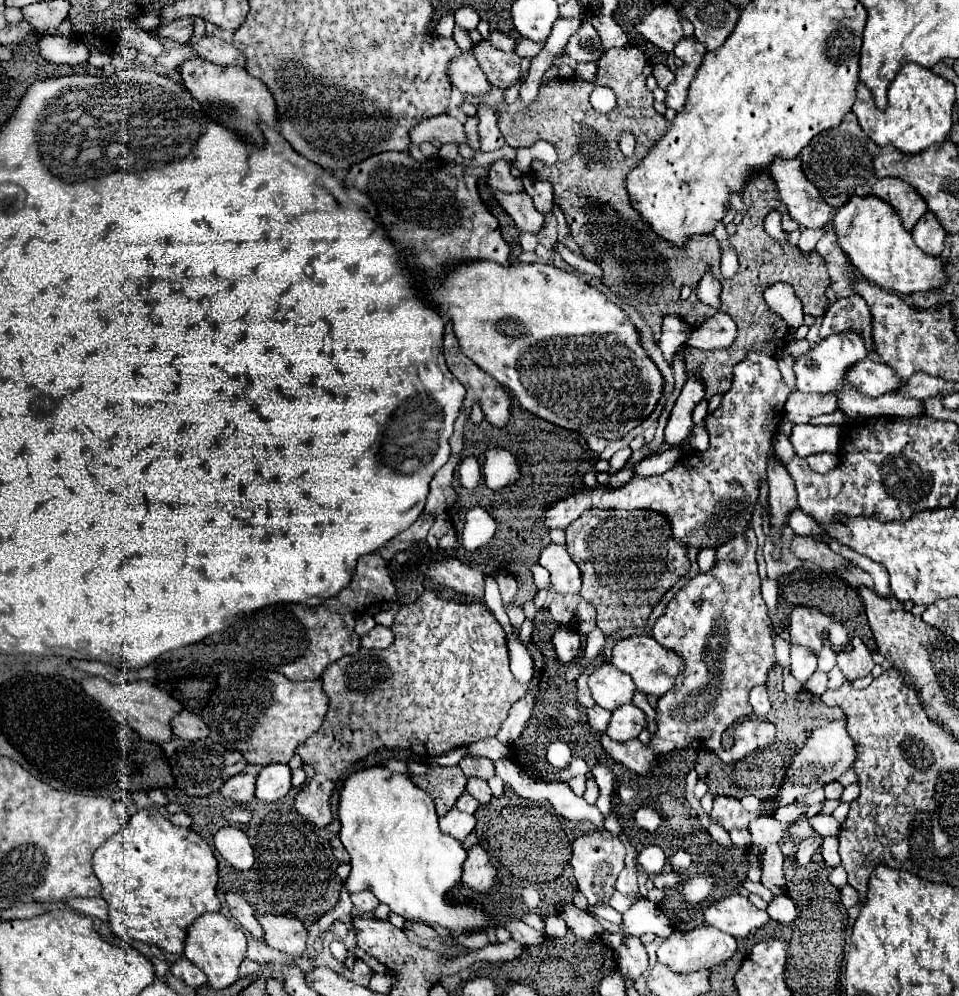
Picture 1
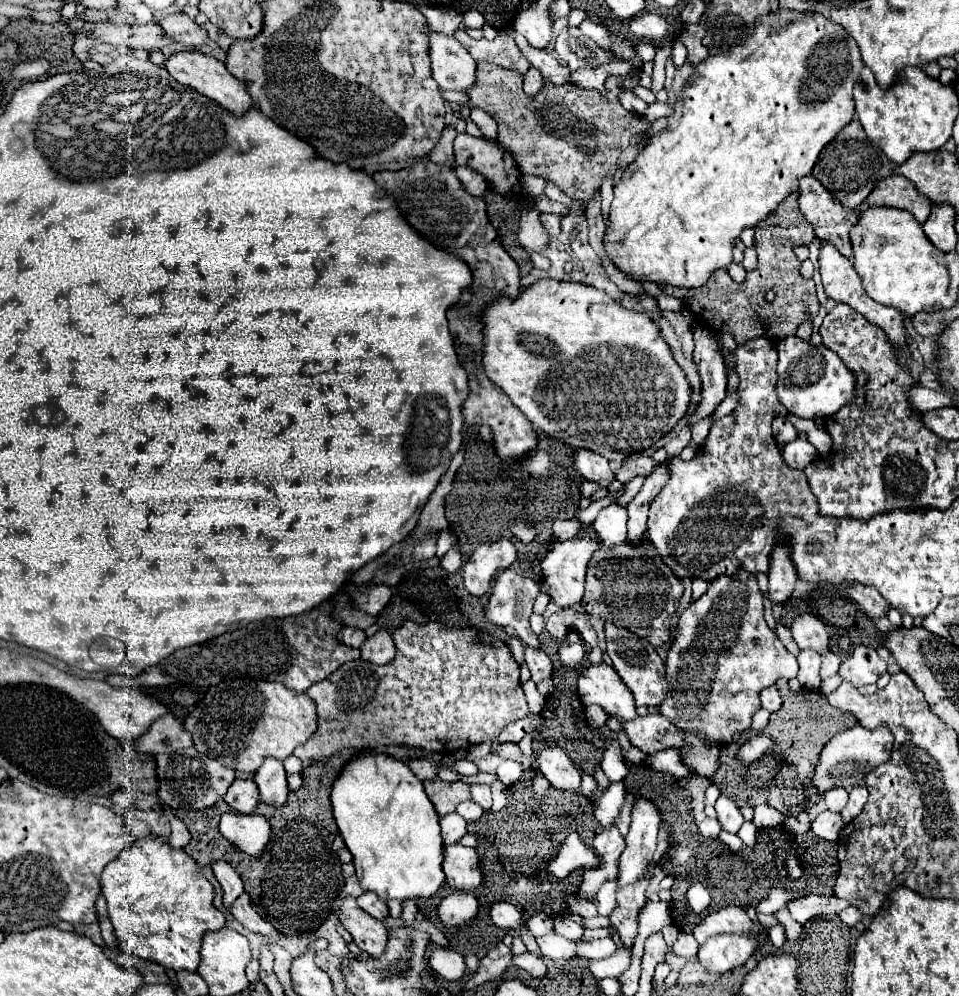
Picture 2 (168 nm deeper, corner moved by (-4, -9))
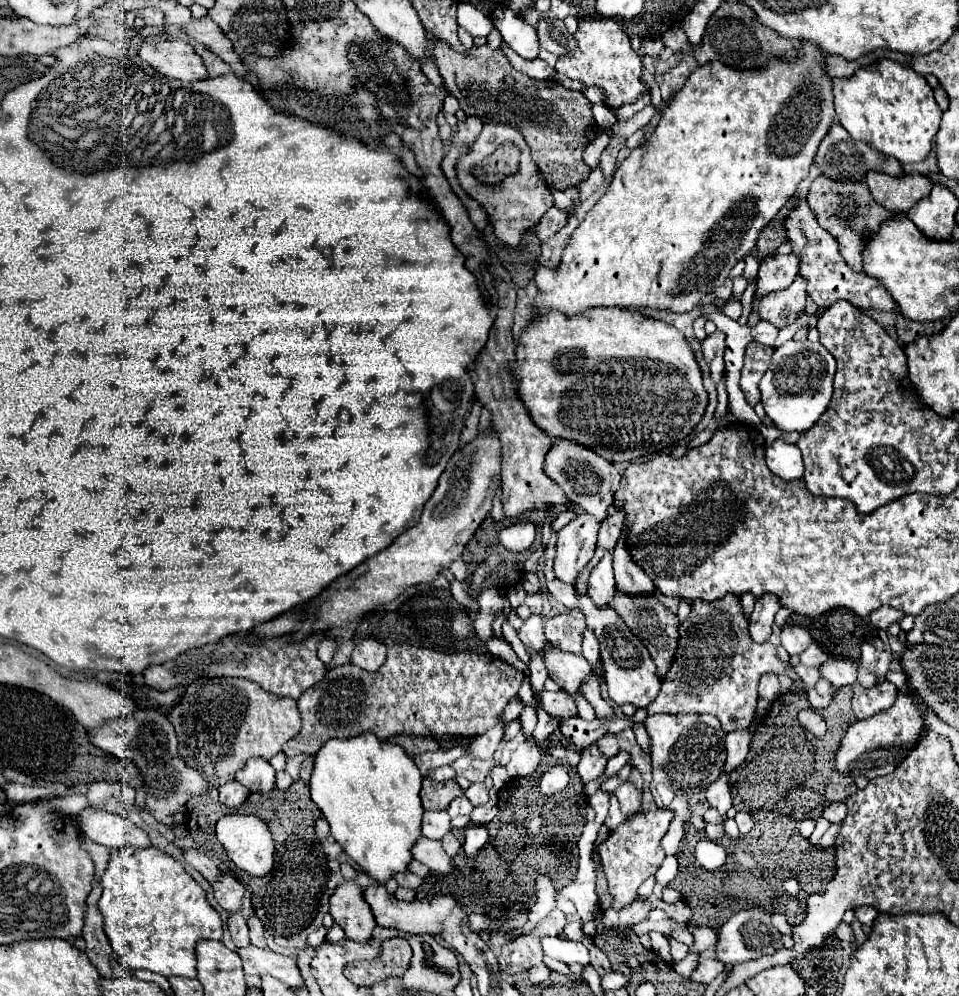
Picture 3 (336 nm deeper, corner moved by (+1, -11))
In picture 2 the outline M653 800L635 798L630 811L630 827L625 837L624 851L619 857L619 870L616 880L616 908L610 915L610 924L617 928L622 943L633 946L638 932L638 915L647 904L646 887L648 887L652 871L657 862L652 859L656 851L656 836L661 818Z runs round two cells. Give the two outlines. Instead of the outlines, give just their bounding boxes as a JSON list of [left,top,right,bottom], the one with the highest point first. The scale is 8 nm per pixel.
[[617,798,661,888],[610,859,657,946]]

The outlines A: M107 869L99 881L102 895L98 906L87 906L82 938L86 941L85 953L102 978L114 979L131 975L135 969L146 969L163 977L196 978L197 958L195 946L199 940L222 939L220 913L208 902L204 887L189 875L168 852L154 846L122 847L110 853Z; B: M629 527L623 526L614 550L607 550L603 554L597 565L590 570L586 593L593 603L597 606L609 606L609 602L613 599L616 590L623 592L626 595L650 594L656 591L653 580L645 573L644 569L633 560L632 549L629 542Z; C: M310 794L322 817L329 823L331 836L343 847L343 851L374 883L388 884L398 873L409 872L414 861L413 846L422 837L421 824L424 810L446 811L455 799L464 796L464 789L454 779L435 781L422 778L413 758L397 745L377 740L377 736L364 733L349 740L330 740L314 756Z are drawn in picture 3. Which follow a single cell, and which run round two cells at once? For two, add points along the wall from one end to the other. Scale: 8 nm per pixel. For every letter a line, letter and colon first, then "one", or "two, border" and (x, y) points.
A: two, border (98, 906), (103, 920), (103, 930), (112, 951), (117, 959), (131, 970)
B: two, border (613, 551), (611, 564), (616, 589)
C: two, border (422, 778), (419, 797), (424, 809)

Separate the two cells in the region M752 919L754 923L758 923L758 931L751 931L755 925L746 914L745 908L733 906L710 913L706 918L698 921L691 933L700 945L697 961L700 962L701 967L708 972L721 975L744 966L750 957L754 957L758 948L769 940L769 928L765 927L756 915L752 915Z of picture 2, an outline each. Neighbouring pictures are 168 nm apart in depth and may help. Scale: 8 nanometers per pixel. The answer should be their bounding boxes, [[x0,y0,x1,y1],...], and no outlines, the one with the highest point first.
[[691,906,755,946],[697,915,769,975]]

